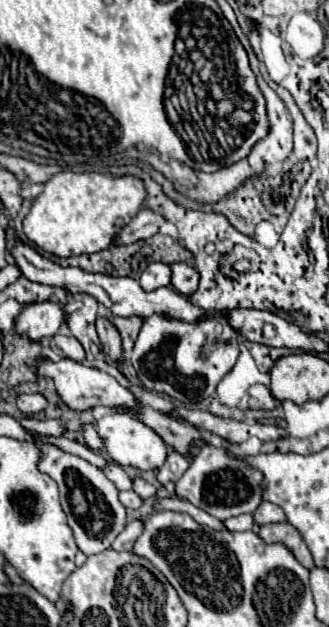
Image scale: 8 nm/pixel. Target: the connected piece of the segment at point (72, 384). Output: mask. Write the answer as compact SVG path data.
M40 358L38 366L36 366L36 374L40 378L52 380L56 386L56 392L60 394L60 398L64 400L64 404L68 404L74 410L90 410L92 406L108 406L108 408L122 408L122 410L130 410L136 404L134 394L120 386L116 382L116 378L112 378L110 374L104 374L92 366L86 366L82 362L70 360L70 358L62 358L62 360L50 360L50 358Z

